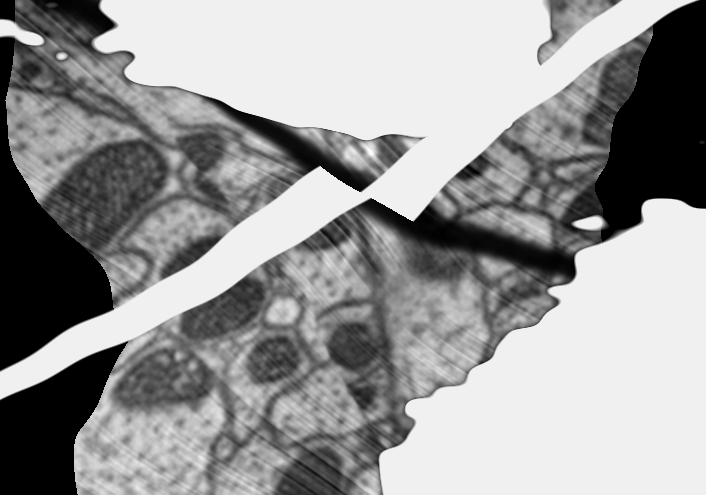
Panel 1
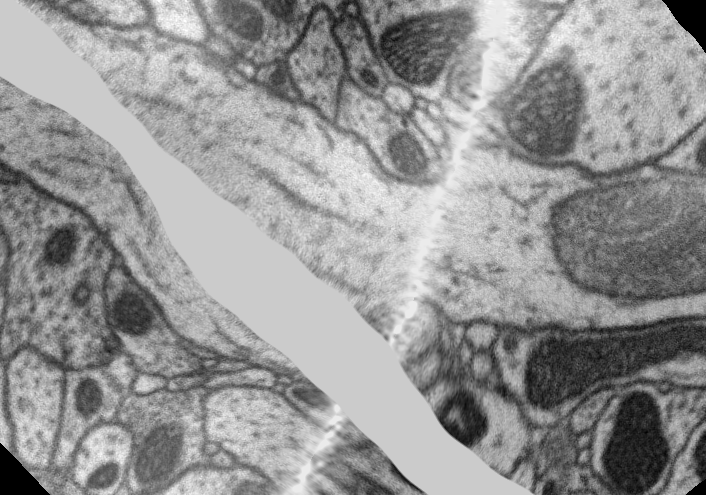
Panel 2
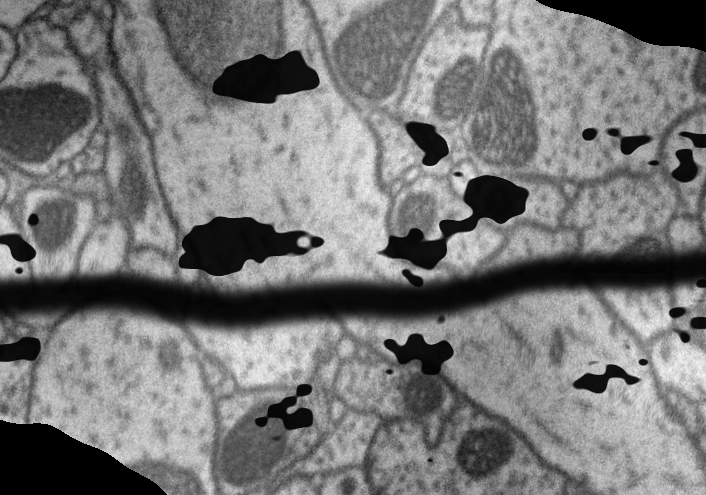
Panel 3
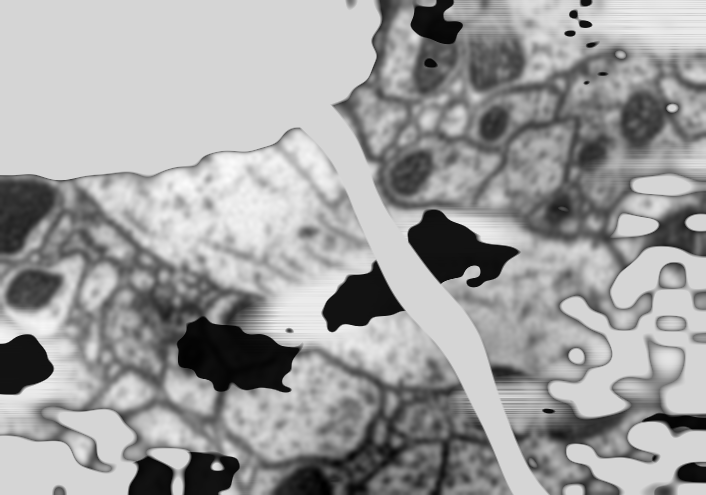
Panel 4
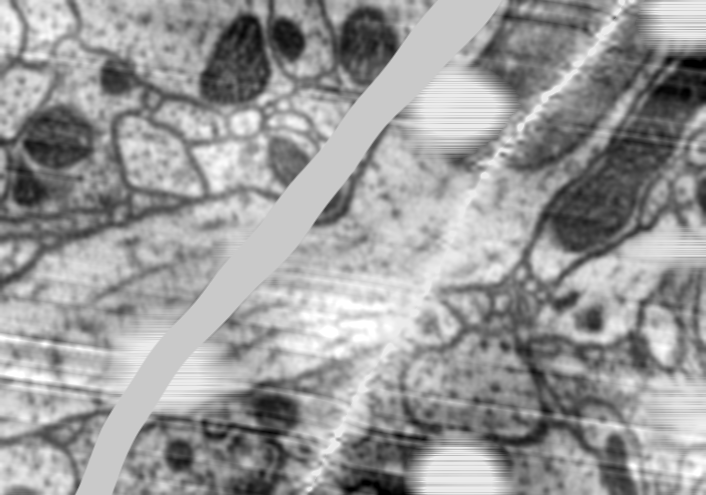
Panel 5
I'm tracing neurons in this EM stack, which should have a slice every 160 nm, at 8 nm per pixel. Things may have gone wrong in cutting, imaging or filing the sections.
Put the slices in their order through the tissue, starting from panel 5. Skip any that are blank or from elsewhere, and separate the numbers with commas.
5, 2, 3, 4, 1

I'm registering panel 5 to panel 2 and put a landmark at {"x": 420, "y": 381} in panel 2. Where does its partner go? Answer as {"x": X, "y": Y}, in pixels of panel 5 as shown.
{"x": 510, "y": 332}

